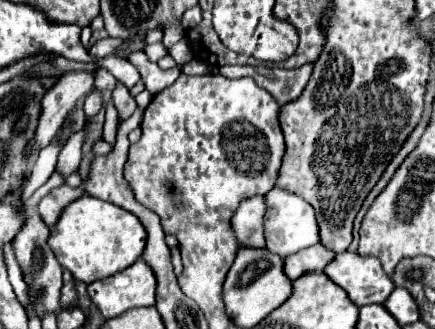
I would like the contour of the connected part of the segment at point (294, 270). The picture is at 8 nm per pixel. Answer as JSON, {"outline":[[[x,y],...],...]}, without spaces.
{"outline":[[[322,244],[306,248],[284,258],[284,272],[290,280],[296,280],[308,272],[322,272],[324,266],[334,258],[334,252],[328,252]]]}

